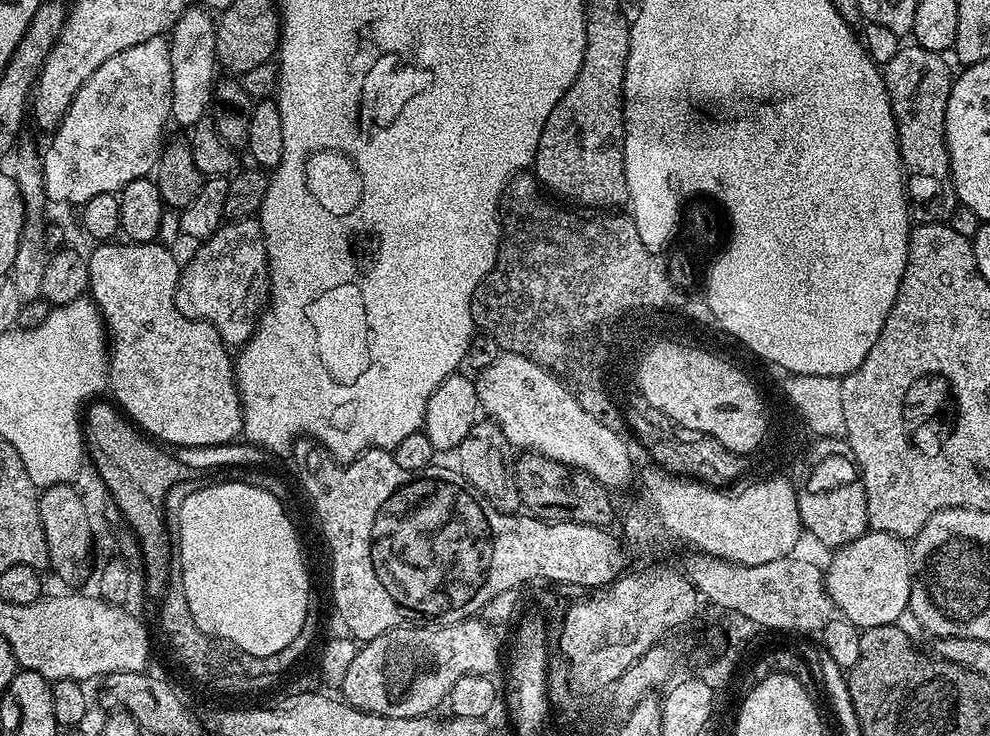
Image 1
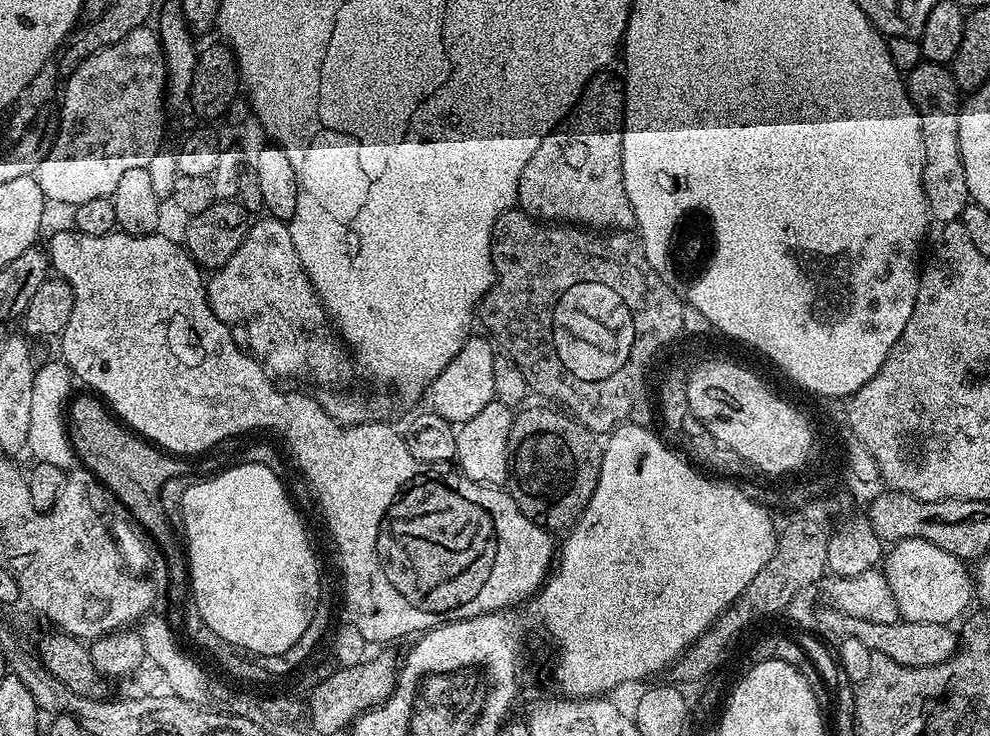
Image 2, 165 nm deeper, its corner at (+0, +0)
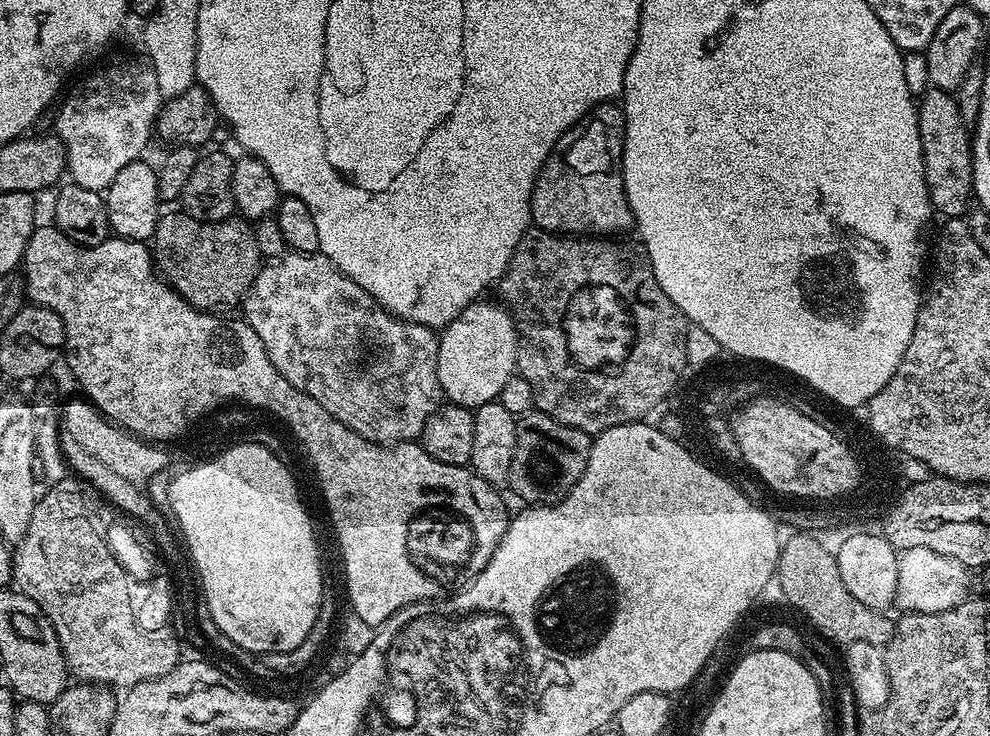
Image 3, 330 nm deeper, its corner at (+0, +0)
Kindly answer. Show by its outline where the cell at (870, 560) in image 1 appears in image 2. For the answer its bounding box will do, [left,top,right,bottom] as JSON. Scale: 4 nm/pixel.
[882,538,974,625]

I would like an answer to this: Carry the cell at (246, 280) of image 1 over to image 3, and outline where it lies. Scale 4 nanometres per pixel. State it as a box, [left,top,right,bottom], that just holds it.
[242,251,444,446]

